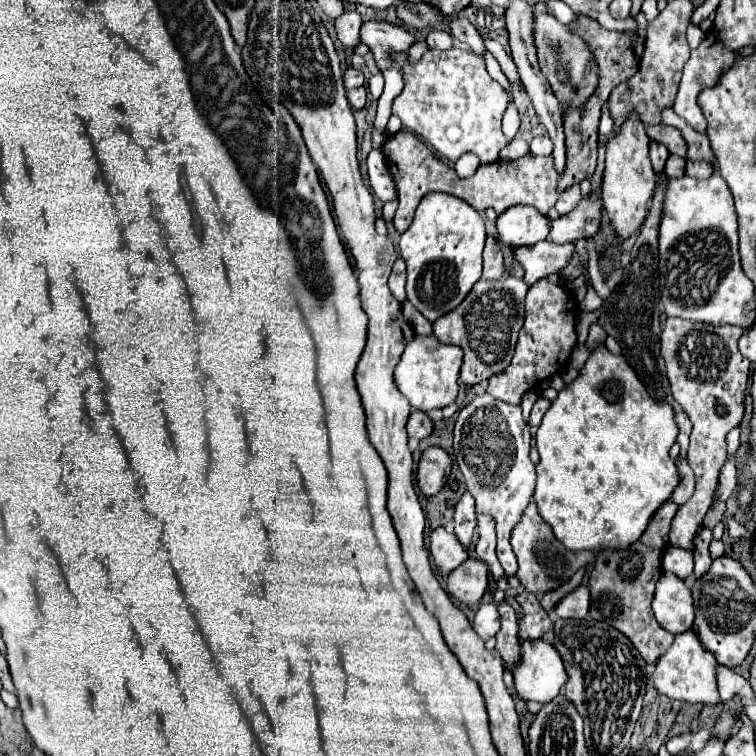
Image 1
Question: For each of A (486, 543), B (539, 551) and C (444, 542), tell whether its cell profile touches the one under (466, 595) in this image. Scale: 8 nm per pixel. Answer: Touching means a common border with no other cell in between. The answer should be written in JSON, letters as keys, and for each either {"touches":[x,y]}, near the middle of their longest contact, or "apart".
{"A":{"touches":[485,564]},"B":"apart","C":{"touches":[456,566]}}

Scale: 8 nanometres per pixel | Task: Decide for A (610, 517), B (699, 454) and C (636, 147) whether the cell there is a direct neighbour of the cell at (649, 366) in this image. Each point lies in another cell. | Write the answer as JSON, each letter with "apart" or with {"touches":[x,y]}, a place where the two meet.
{"A":{"touches":[651,395]},"B":{"touches":[672,394]},"C":{"touches":[648,207]}}

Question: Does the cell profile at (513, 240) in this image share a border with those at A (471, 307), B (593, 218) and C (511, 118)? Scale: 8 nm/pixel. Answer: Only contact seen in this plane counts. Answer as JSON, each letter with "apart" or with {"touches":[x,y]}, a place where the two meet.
{"A":"apart","B":{"touches":[549,230]},"C":"apart"}

